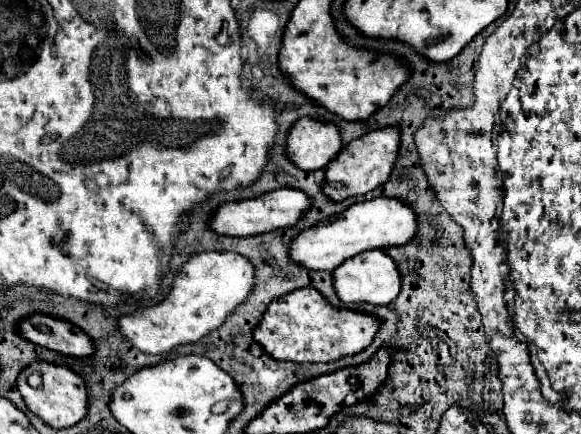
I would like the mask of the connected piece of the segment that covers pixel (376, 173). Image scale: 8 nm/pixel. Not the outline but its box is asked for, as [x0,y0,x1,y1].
[325,128,399,200]

